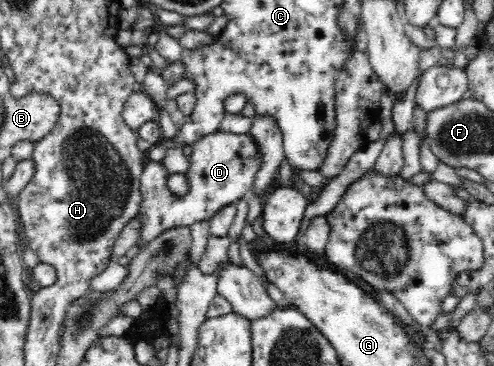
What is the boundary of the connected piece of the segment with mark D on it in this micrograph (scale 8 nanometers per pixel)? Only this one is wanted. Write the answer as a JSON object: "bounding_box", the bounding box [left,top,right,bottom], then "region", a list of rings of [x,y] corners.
{"bounding_box":[138,132,262,245],"region":[[[215,132],[199,139],[192,145],[192,154],[188,157],[191,169],[187,171],[189,193],[179,197],[167,189],[167,178],[170,173],[162,162],[146,160],[140,176],[140,190],[142,202],[142,226],[138,245],[145,245],[147,241],[155,239],[171,229],[183,225],[193,225],[195,221],[207,220],[213,217],[222,207],[237,203],[248,198],[257,173],[261,169],[262,153],[257,142],[250,133]]]}

